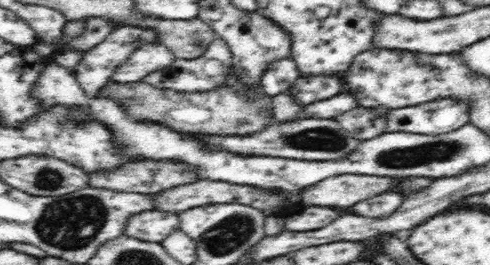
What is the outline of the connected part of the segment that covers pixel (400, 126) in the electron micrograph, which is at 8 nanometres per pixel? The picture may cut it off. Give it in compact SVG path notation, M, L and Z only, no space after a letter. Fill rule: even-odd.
M438 99L423 103L423 105L412 105L401 107L401 109L389 109L389 113L384 115L386 121L386 131L406 131L407 133L419 135L439 135L455 131L470 122L469 104L459 99Z

